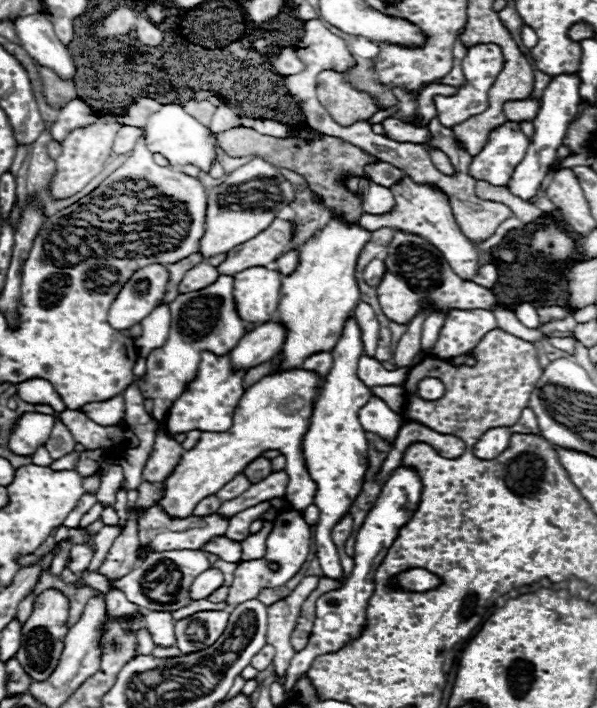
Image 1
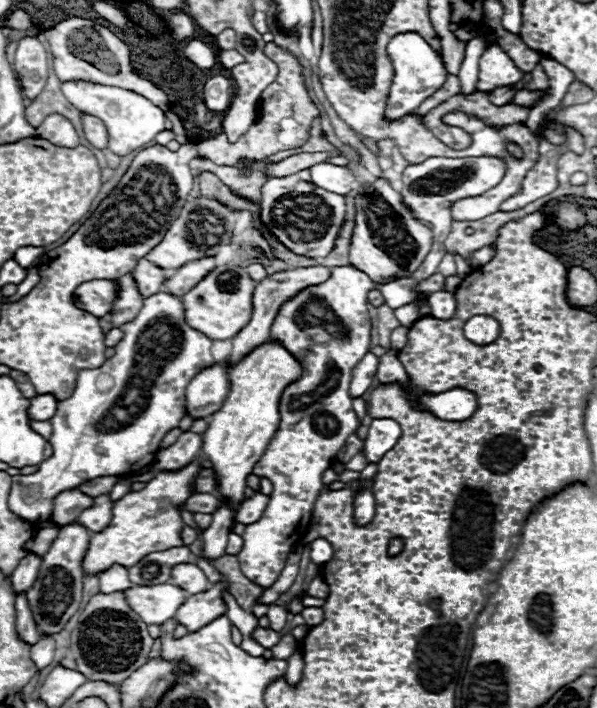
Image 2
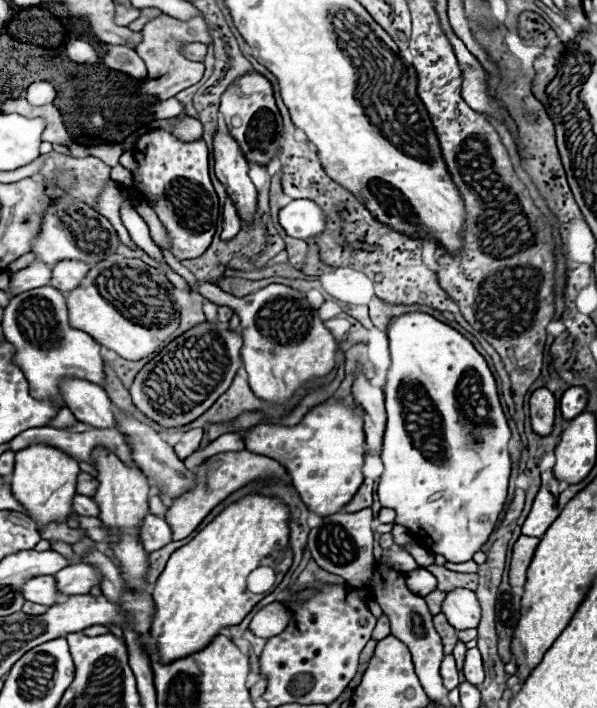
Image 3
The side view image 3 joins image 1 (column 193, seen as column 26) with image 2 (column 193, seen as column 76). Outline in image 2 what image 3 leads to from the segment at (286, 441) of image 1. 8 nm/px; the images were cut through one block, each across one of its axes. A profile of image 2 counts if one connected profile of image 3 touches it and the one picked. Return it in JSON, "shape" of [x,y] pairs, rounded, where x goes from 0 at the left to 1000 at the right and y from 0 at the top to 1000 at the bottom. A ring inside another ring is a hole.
{"shape":[[[325,650],[325,655],[318,655],[318,661],[305,661],[305,667],[268,667],[245,684],[241,692],[218,695],[204,706],[198,706],[188,718],[184,740],[151,760],[147,780],[137,791],[141,811],[168,811],[191,797],[221,802],[224,797],[231,797],[231,791],[238,791],[238,785],[251,780],[268,780],[278,774],[291,774],[291,768],[308,768],[302,763],[302,749],[308,743],[302,732],[302,715],[312,703],[322,701],[318,684],[335,664],[338,661],[332,658],[332,650]]]}

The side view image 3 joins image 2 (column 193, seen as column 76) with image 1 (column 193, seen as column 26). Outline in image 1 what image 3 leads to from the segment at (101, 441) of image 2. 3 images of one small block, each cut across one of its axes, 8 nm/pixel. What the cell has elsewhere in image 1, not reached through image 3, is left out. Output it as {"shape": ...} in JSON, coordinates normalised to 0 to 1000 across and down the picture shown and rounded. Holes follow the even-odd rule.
{"shape":[[[369,390],[358,401],[328,412],[302,415],[295,424],[285,427],[288,455],[281,477],[275,489],[258,492],[245,503],[245,525],[228,537],[238,559],[258,565],[258,590],[265,596],[278,593],[291,565],[312,551],[315,540],[328,534],[338,497],[348,494],[355,500],[379,500],[409,475],[409,458],[399,441],[392,441],[395,435],[389,424],[389,398],[389,390]]]}

